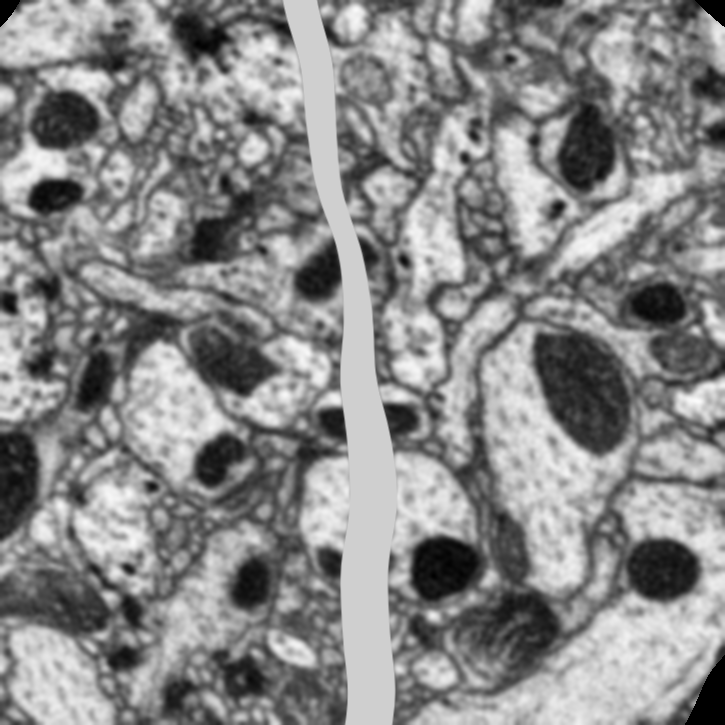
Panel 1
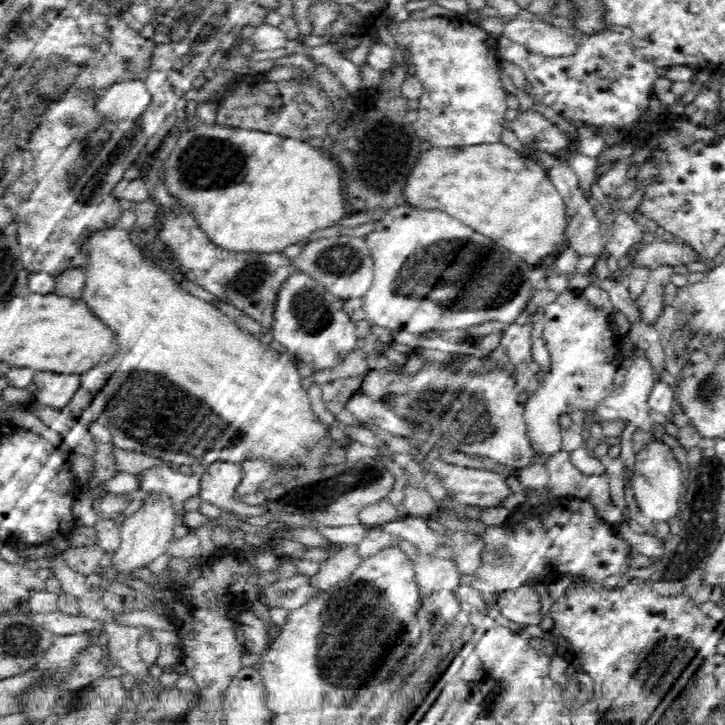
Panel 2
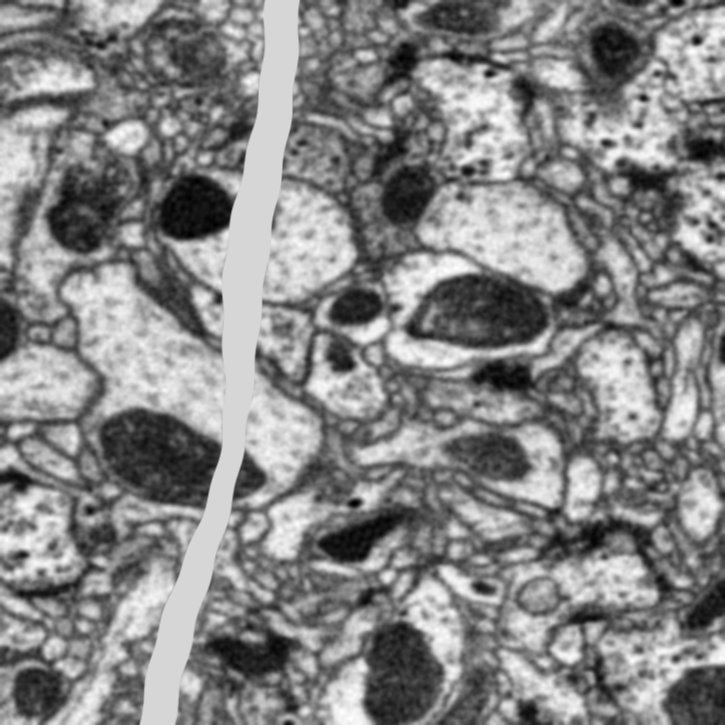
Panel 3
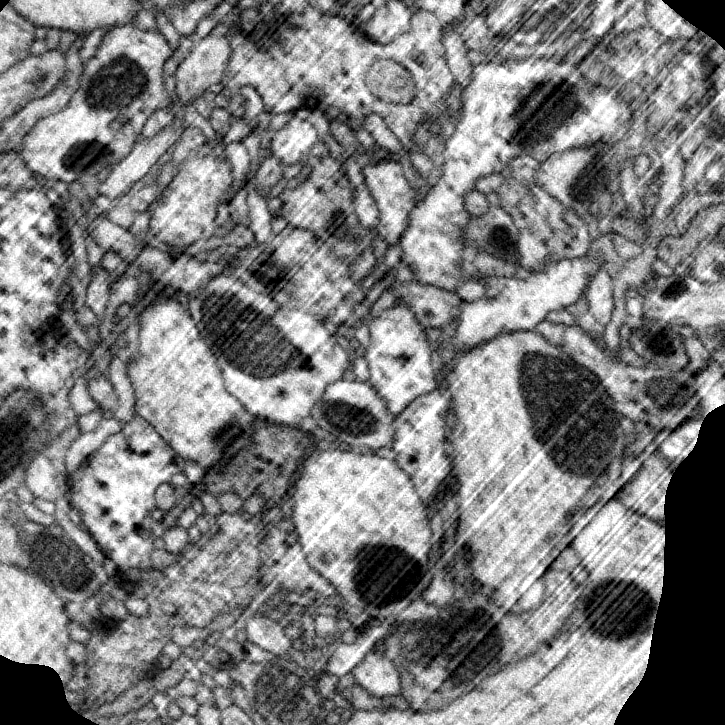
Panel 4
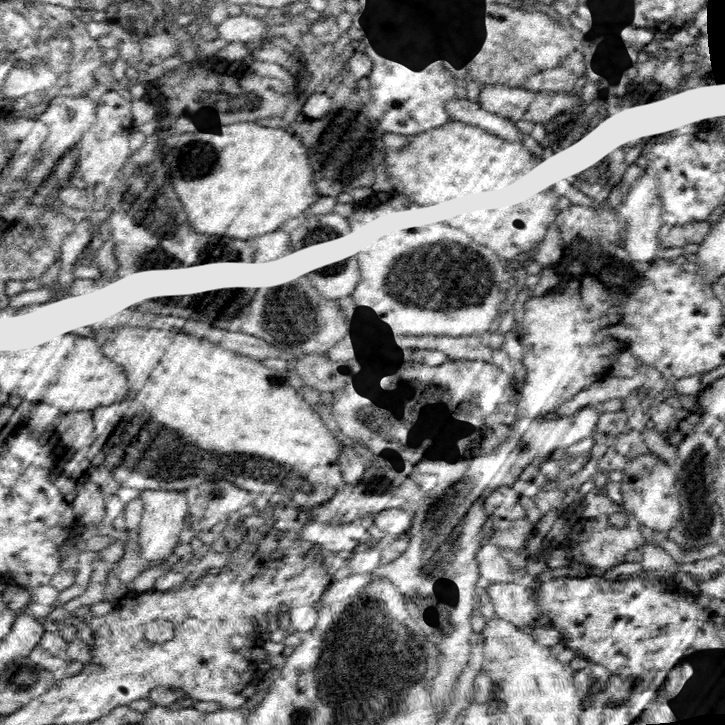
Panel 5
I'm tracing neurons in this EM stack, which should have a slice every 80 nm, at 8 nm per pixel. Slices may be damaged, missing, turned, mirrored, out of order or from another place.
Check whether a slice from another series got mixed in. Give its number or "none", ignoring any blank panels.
none

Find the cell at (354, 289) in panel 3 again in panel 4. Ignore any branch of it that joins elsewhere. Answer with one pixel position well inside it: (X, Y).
(354, 414)

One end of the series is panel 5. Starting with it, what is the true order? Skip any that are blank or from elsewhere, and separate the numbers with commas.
5, 2, 3, 4, 1

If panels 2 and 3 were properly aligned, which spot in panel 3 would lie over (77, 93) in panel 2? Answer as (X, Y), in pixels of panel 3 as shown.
(71, 139)

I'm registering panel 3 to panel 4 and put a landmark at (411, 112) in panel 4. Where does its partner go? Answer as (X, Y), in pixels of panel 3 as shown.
(502, 587)

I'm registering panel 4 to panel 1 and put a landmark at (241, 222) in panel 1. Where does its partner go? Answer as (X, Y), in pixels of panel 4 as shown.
(270, 208)

